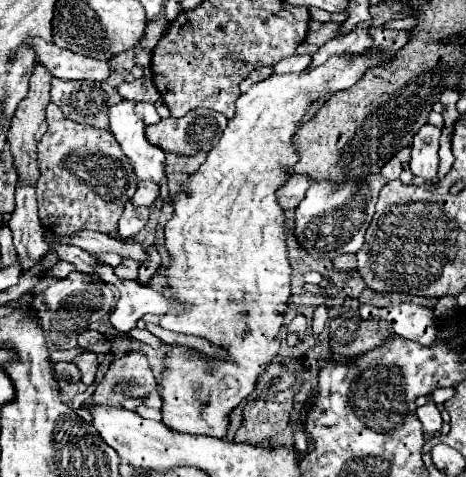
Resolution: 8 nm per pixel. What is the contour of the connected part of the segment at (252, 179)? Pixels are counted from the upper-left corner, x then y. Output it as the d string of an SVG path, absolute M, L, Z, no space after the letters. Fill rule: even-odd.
M387 51L377 55L361 53L351 59L333 55L321 67L297 75L271 75L251 85L251 89L237 99L235 117L227 123L221 141L209 151L207 161L199 171L183 183L183 191L173 203L175 215L165 225L165 249L169 253L167 285L173 291L171 299L177 301L185 313L165 313L159 325L175 333L203 337L211 345L221 347L227 353L227 359L213 357L213 363L209 363L203 355L195 355L191 347L171 345L173 349L163 357L161 379L157 383L163 399L161 423L171 431L223 439L227 435L233 409L255 391L257 379L275 361L281 349L279 329L283 327L283 315L289 309L287 305L291 297L291 265L285 243L287 223L285 209L277 201L277 191L287 183L289 169L299 161L293 139L297 125L317 101L353 87L369 67L389 63L393 59L395 55L387 55Z

